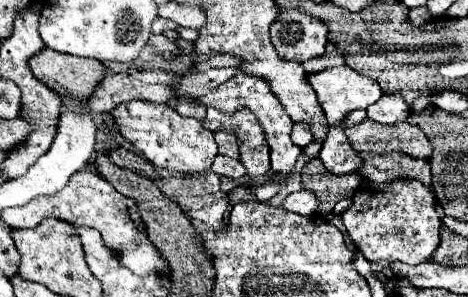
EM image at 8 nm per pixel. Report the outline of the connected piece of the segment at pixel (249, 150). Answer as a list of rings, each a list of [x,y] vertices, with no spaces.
[[[207,107],[203,125],[209,131],[231,131],[239,139],[241,163],[247,169],[247,175],[259,177],[269,171],[269,151],[267,141],[263,139],[263,129],[259,121],[249,111],[239,111],[235,115],[223,115],[215,107]]]

